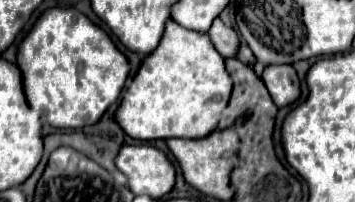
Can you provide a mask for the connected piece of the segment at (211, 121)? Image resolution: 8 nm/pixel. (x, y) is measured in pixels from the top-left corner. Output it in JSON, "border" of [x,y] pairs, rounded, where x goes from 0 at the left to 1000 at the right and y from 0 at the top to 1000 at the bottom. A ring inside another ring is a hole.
{"border":[[[482,99],[448,238],[408,277],[386,376],[346,446],[346,505],[324,584],[386,693],[572,683],[611,644],[651,446],[656,406],[634,347],[634,287],[589,208],[589,168],[527,149]]]}

